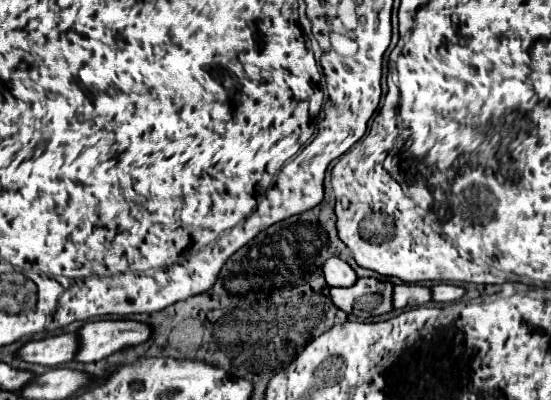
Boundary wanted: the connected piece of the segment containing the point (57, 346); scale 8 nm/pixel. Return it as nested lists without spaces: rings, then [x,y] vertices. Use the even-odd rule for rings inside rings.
[[[64,333],[64,335],[44,337],[38,341],[28,341],[16,351],[16,357],[20,357],[26,363],[56,367],[60,363],[72,361],[74,353],[76,353],[76,335]]]

